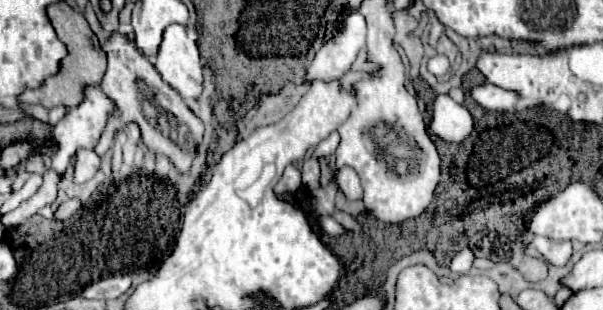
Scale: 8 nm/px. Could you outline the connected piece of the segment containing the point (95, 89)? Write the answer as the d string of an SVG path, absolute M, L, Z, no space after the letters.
M89 86L85 90L85 100L79 106L71 108L69 114L61 122L57 122L53 126L53 138L59 144L59 152L57 152L57 156L53 156L53 170L55 172L63 174L67 170L69 158L79 148L91 148L93 150L97 146L97 142L99 142L99 138L101 138L101 134L105 130L105 124L107 124L107 118L109 118L111 112L115 112L115 104L111 102L111 98L107 98L103 94L101 86Z

